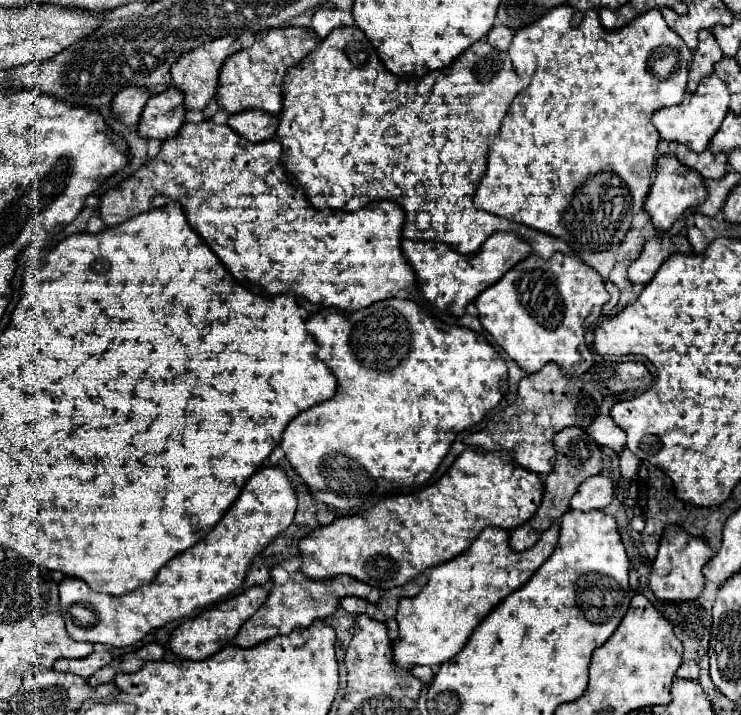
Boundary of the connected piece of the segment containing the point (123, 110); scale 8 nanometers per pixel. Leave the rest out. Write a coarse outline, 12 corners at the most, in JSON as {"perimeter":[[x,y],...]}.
{"perimeter":[[143,87],[119,91],[111,105],[125,125],[137,125],[151,91]]}

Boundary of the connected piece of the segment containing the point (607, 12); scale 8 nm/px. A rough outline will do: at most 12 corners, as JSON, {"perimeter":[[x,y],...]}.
{"perimeter":[[601,9],[601,23],[607,29],[617,29],[619,19],[615,11]]}

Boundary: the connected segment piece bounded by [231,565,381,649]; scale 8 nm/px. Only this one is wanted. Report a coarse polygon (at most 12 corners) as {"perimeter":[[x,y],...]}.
{"perimeter":[[281,565],[267,601],[231,643],[247,649],[333,615],[347,595],[379,589],[335,575],[319,581]]}

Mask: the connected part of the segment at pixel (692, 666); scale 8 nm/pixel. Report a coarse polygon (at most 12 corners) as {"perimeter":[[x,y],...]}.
{"perimeter":[[683,661],[677,679],[695,681],[699,667],[695,661]]}

